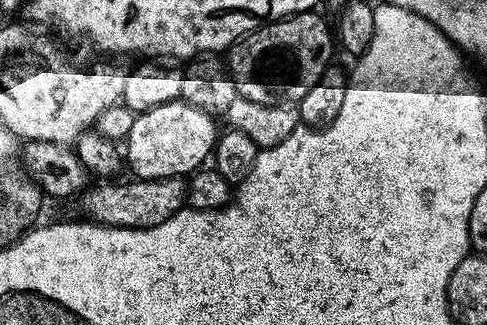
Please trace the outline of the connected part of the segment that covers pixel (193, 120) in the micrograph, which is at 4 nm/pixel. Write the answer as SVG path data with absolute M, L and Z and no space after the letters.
M176 101L162 103L148 111L138 112L125 140L125 163L137 179L168 179L187 177L200 170L212 158L220 128L215 128L216 116L193 105Z

